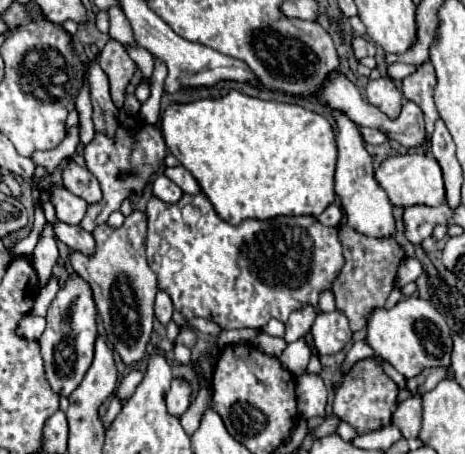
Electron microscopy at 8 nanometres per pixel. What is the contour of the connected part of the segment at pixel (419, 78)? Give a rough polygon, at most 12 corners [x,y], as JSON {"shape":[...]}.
{"shape":[[430,61],[404,79],[404,97],[424,111],[428,135],[440,119]]}

